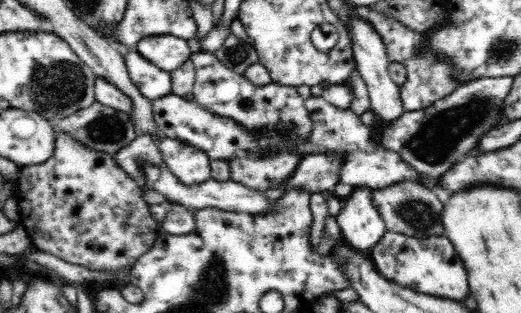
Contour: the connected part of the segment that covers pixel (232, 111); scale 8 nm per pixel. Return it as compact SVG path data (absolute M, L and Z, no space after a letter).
M201 50L193 52L190 60L195 68L195 79L192 93L194 102L203 109L215 112L223 117L231 117L248 129L265 127L265 125L287 125L294 129L298 137L309 137L313 129L313 120L305 108L305 99L293 86L269 82L267 85L255 85L244 74L235 73L229 66L221 63L213 53Z

